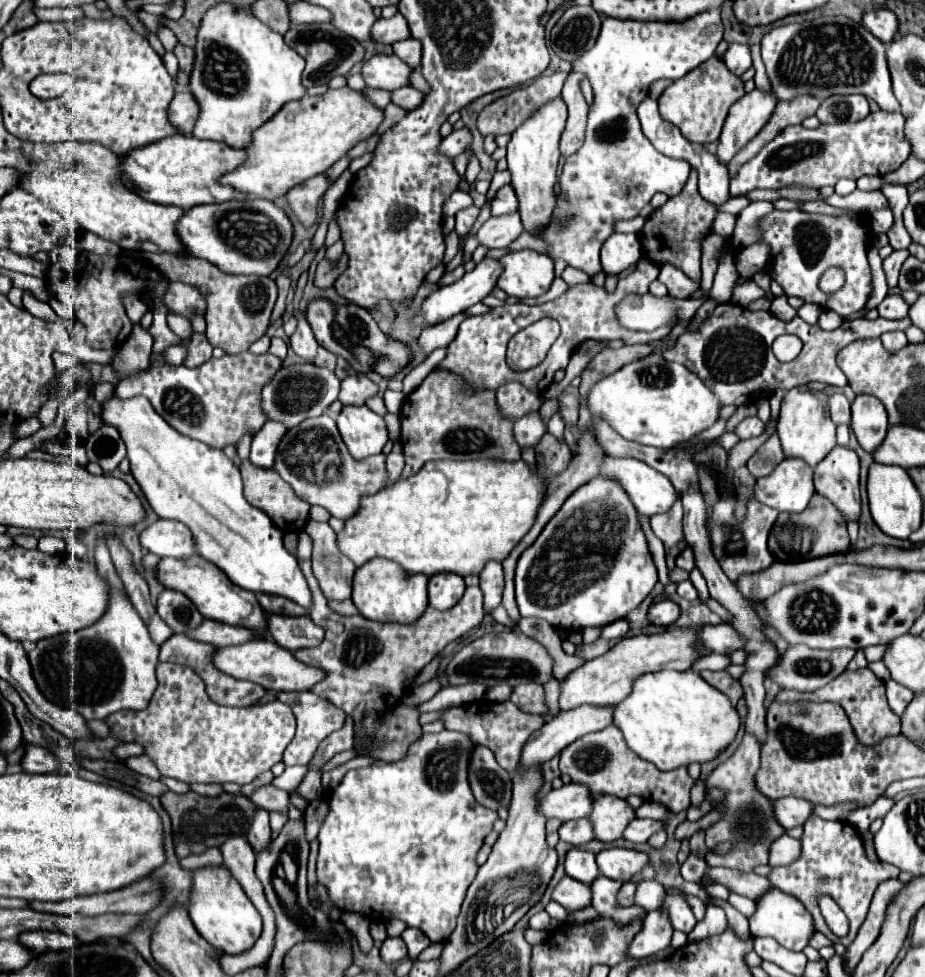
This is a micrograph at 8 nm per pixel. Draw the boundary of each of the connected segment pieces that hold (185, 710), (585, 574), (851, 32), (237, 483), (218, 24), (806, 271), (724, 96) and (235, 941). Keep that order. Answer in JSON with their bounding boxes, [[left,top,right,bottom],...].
[[105,663,295,785],[515,477,657,631],[761,17,899,111],[101,395,311,607],[189,3,305,149],[761,211,871,317],[659,57,745,143],[189,867,261,955]]

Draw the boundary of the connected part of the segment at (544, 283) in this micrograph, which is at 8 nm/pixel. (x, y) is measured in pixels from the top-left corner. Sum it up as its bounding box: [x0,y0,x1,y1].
[497,249,555,299]

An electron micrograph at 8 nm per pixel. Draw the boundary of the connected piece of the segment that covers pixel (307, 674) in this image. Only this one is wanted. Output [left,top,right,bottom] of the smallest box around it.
[215,639,327,691]

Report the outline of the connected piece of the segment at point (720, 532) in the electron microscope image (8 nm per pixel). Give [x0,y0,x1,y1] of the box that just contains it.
[707,493,779,581]

